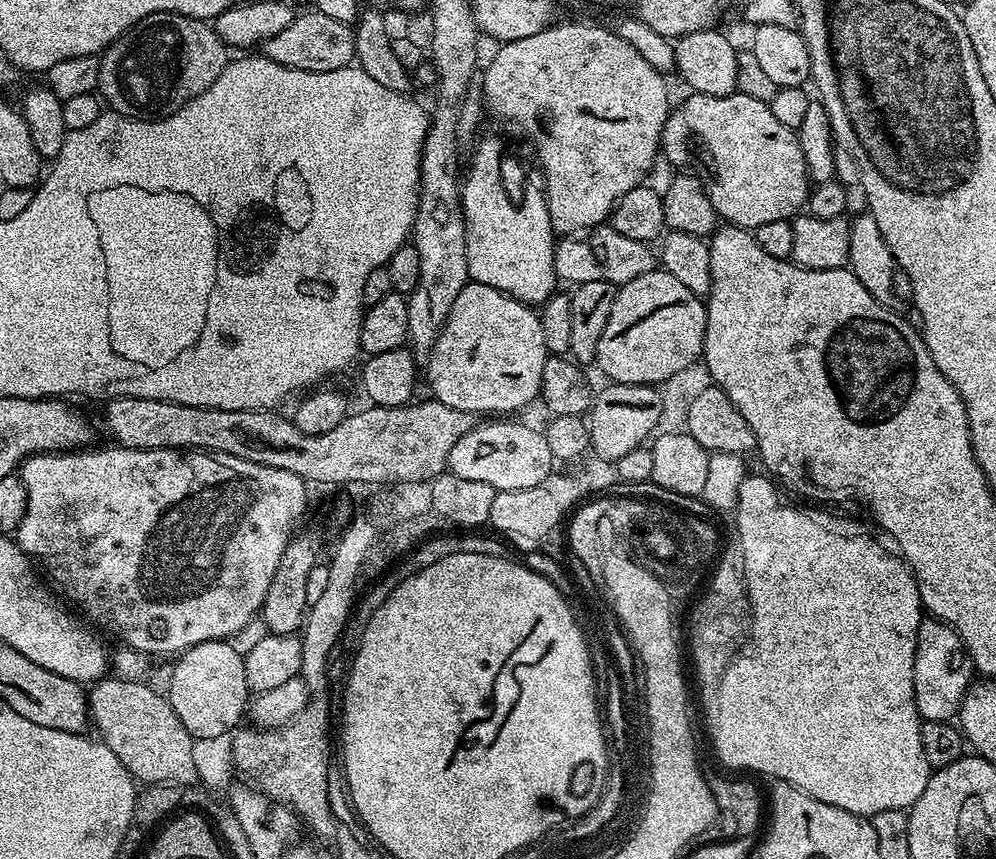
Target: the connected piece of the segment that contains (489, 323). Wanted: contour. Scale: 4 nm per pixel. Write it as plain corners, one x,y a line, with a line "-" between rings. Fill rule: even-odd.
469,282
462,294
454,298
454,306
450,306
444,328
434,342
432,352
426,357
431,395
446,406
454,406
454,410
512,414
508,412
516,412
539,397
542,370
549,355
546,338
542,338
542,322
535,307
518,302
502,290
494,290
494,286

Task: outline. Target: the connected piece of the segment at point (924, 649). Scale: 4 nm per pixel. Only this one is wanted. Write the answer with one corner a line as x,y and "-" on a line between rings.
935,618
921,619
914,654
914,702
921,721
951,721
974,680
974,669
960,635

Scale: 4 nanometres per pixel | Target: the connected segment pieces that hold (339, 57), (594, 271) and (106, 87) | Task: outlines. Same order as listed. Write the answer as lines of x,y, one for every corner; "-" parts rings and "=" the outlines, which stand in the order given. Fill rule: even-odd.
315,10
301,11
290,22
290,26
286,26
286,30
264,41
262,55
294,70
342,70
355,61
356,34
349,25
337,22
335,18
326,18
326,14
=
597,226
587,229
583,234
568,234
556,245
556,274
561,281
569,280
569,285
575,286
586,282
610,282
617,286
630,282
642,274
653,271
658,260
647,243
634,238
626,238
626,234
618,234
611,226
=
159,12
146,17
128,32
123,32
99,57
99,95
113,113
121,116
135,116
142,120
160,120
174,114
186,106
202,90
206,90
222,74
230,59
230,49
218,38
211,23
195,20
189,16
179,16
173,12

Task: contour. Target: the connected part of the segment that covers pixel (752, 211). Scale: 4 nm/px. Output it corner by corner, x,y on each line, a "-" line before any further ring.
735,91
729,96
702,96
699,94
688,94
688,97
680,105
673,107
668,114
668,121
664,123
664,129
660,135
660,152
673,164
676,170
687,170
689,173
699,177
704,186
706,195
721,221
734,224
737,228
754,230
766,222
778,222
779,220
792,220
807,205
810,193
810,181
806,162
802,158
802,146
798,142
796,132
791,128
782,126
778,118
774,118
771,107
765,101
758,98
750,98
746,94

